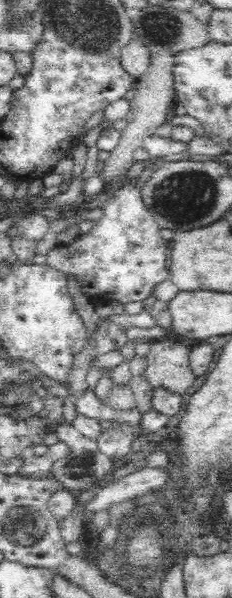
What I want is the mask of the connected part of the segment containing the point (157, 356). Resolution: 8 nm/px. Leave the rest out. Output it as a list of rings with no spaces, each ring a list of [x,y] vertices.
[[[160,338],[151,341],[149,352],[145,356],[145,370],[143,370],[144,380],[153,389],[165,388],[168,392],[183,395],[195,384],[196,377],[189,369],[190,350],[185,344],[177,341],[171,342],[167,338]]]

